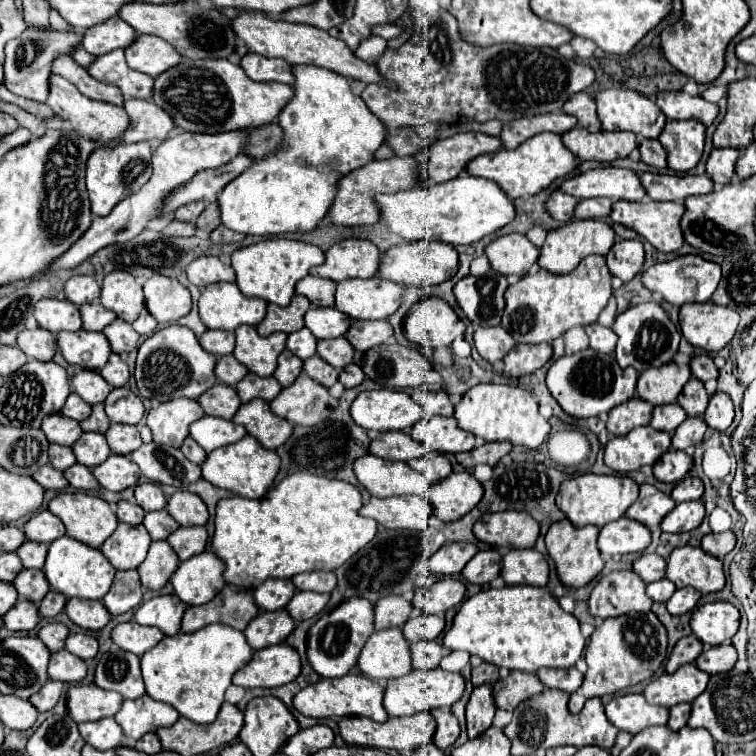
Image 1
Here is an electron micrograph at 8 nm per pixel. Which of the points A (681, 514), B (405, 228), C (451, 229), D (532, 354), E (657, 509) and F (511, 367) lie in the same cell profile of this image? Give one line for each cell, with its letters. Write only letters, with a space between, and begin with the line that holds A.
A
B C
D F
E

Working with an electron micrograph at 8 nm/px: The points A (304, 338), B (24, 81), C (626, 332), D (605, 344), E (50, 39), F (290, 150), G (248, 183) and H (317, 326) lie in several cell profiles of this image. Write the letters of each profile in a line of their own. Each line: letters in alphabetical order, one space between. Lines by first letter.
A
B E
C
D
F G
H

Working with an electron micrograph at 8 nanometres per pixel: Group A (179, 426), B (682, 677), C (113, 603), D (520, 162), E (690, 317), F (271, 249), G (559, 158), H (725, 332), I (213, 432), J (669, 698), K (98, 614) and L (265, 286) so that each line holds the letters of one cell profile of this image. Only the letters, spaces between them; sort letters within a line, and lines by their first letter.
A
B J
C
D G
E H
F L
I
K

